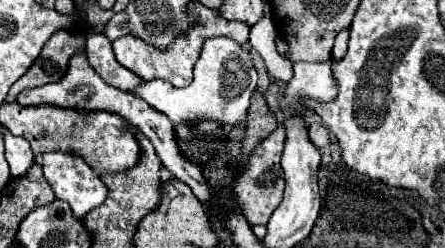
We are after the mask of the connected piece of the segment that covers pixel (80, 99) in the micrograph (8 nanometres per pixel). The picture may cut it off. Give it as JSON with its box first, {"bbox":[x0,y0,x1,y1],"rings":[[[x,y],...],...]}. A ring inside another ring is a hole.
{"bbox":[17,53,211,205],"rings":[[[75,53],[71,59],[69,59],[69,69],[65,73],[63,79],[59,79],[57,83],[49,83],[45,87],[35,87],[35,89],[27,89],[23,91],[19,97],[17,97],[17,103],[21,105],[55,105],[55,107],[67,107],[67,109],[107,109],[111,113],[117,113],[121,115],[123,119],[127,119],[129,123],[133,123],[135,127],[139,127],[139,131],[143,131],[143,135],[155,145],[155,151],[157,155],[161,157],[163,165],[173,173],[175,179],[187,183],[191,187],[191,191],[197,195],[197,199],[203,203],[203,205],[209,205],[209,199],[211,199],[211,187],[209,183],[205,181],[205,177],[201,175],[201,169],[189,161],[183,159],[183,155],[179,153],[179,147],[177,147],[177,141],[175,141],[175,127],[173,123],[161,115],[159,111],[155,111],[153,107],[149,107],[143,99],[137,99],[133,97],[131,93],[125,93],[125,91],[119,91],[111,85],[107,85],[97,73],[95,69],[87,63],[87,55],[85,53]]]}

